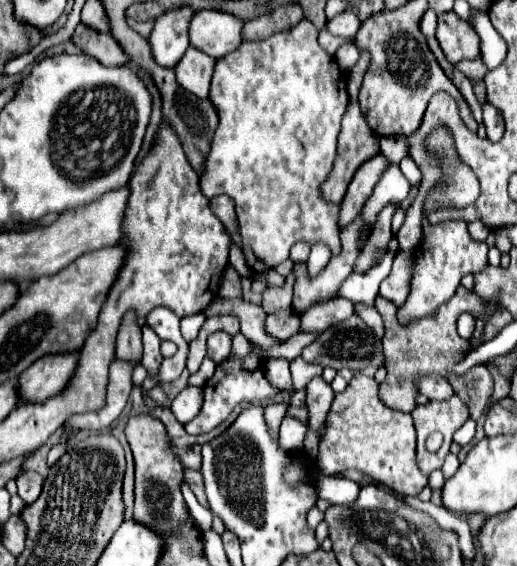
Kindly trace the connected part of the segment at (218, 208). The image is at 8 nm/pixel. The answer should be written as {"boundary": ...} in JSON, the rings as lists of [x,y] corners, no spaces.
{"boundary":[[[212,198],[210,200],[212,212],[222,220],[222,224],[232,232],[232,238],[238,242],[238,232],[236,232],[236,218],[234,218],[234,204],[230,198]]]}

